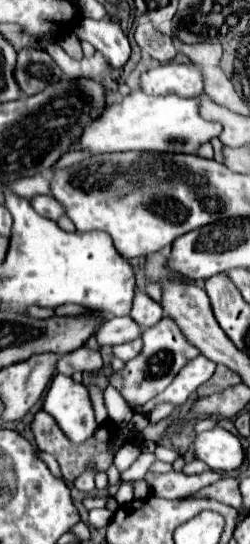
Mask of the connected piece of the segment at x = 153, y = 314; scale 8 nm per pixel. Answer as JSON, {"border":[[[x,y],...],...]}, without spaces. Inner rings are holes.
{"border":[[[136,291],[130,317],[138,325],[142,325],[142,327],[152,327],[152,325],[156,325],[164,317],[164,311],[162,311],[160,303],[156,303],[154,299],[150,299],[144,291]]]}

